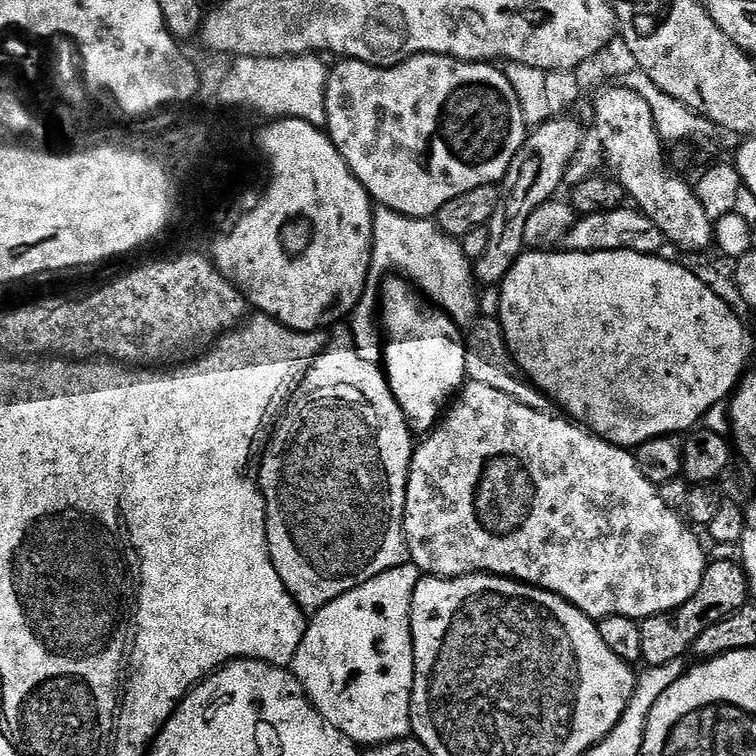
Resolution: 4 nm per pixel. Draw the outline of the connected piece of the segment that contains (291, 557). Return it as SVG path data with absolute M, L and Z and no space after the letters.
M340 344L337 348L328 346L312 361L312 367L305 371L303 379L294 392L294 405L300 413L296 416L296 429L288 432L284 424L276 428L276 437L272 445L264 452L264 465L258 468L258 484L268 484L272 492L280 488L280 496L272 500L272 519L268 521L268 549L274 566L282 578L289 594L295 598L301 609L319 610L333 604L350 590L361 588L374 577L381 576L392 568L401 566L407 561L407 540L404 534L405 504L408 501L409 470L414 451L414 434L410 429L404 411L396 397L392 396L392 387L388 384L387 375L379 363L371 364L369 357L355 347Z

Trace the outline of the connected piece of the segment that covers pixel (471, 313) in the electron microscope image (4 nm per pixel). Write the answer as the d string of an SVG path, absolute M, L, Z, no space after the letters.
M377 207L372 214L372 266L376 270L381 268L384 274L399 274L407 278L457 325L471 325L481 315L473 261L464 253L461 241L455 236L448 236L431 219L415 220L413 216Z

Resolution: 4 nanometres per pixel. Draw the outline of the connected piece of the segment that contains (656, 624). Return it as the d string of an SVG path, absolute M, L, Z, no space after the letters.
M734 559L720 560L709 563L705 573L704 582L698 594L692 600L686 601L675 612L665 612L663 616L649 616L643 621L642 648L643 659L652 666L668 666L679 656L684 656L695 645L696 639L707 628L722 622L728 616L735 616L745 604L749 603L750 593L747 574L743 567Z

